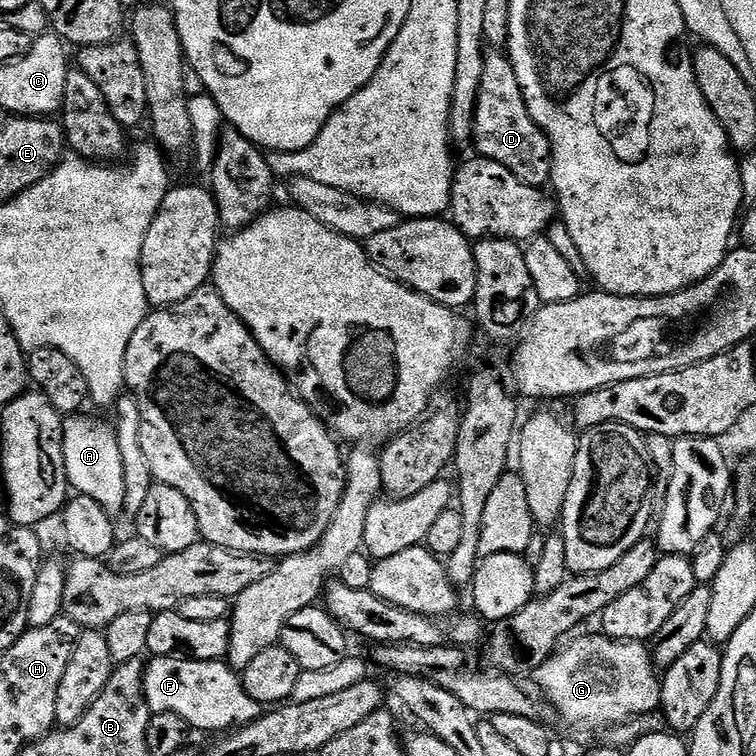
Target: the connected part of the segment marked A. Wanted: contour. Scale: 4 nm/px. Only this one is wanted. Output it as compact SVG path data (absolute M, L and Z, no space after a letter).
M84 415L63 419L63 464L69 487L79 495L93 498L109 515L116 516L123 511L125 504L125 466L119 453L115 427Z

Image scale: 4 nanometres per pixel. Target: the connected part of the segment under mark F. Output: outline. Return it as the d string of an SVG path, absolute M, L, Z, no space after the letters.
M152 656L144 669L144 689L146 702L153 712L169 712L178 714L188 723L189 729L200 732L216 732L224 734L237 726L254 722L262 715L262 706L250 698L244 689L244 681L237 669L228 667L224 660L193 660L182 656Z

